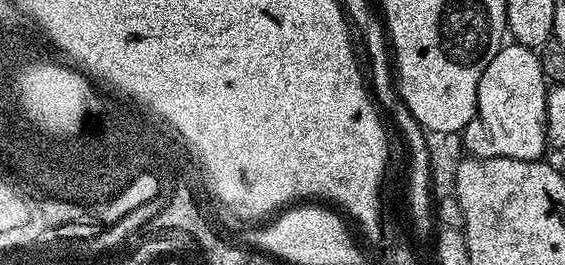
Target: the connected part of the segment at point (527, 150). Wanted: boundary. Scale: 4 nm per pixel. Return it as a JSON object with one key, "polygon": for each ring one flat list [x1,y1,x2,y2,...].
{"polygon":[[516,42,506,43,487,62,487,70,483,70,483,78,479,78,477,91,477,112,463,133,464,151,470,157,482,160,506,156,516,160,541,160,547,151,545,133,545,115,547,114,547,81,541,69,540,55,534,49,524,48]]}

